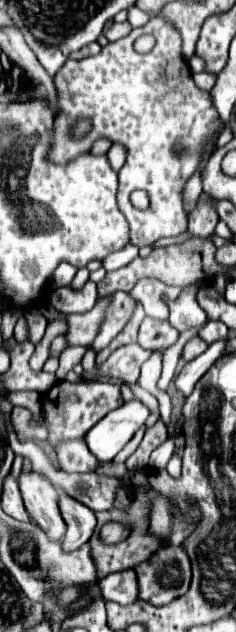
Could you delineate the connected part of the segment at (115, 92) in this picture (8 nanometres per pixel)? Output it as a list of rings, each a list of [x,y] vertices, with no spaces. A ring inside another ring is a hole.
[[[160,16],[150,20],[142,28],[134,28],[126,38],[112,42],[102,48],[100,54],[90,56],[86,60],[68,60],[64,68],[54,76],[58,94],[60,94],[60,118],[54,120],[54,146],[52,146],[52,160],[54,162],[68,162],[76,158],[82,152],[88,152],[96,138],[108,136],[114,142],[122,142],[128,148],[126,164],[118,172],[118,206],[124,212],[124,216],[130,222],[130,234],[132,244],[136,246],[150,246],[152,242],[164,238],[164,236],[178,236],[186,230],[186,212],[182,208],[182,186],[186,184],[188,176],[196,166],[200,164],[200,146],[204,140],[208,140],[216,126],[220,124],[218,112],[212,106],[212,98],[208,92],[202,92],[196,88],[188,64],[180,56],[180,34],[164,22]],[[142,34],[152,34],[156,44],[148,54],[138,54],[134,50],[134,42]],[[78,120],[90,120],[92,128],[82,138],[74,136],[74,124]],[[176,146],[182,146],[180,152],[176,152]],[[134,190],[146,190],[150,196],[150,208],[148,210],[136,210],[130,204],[130,194]]]

